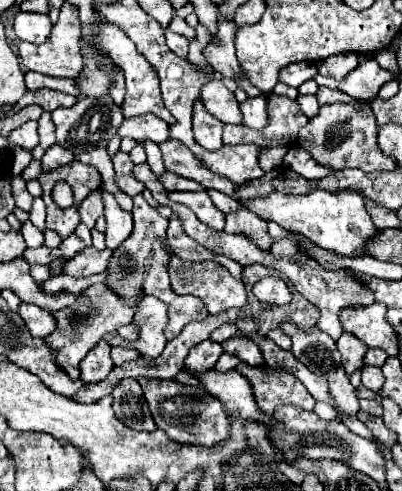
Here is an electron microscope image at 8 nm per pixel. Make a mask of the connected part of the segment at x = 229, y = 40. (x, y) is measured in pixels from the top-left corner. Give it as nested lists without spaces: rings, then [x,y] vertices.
[[[220,16],[218,18],[218,32],[216,32],[212,44],[208,44],[202,54],[212,70],[216,70],[228,78],[232,78],[234,74],[240,74],[242,80],[238,82],[238,86],[244,88],[248,96],[260,96],[262,92],[254,90],[254,86],[250,86],[250,82],[246,82],[246,76],[238,68],[238,60],[234,54],[234,38],[236,38],[236,22],[232,18]]]

